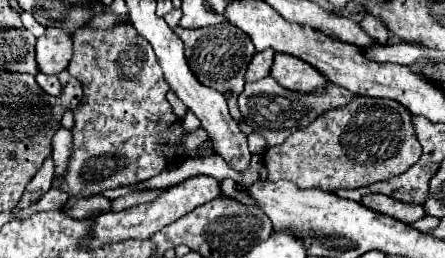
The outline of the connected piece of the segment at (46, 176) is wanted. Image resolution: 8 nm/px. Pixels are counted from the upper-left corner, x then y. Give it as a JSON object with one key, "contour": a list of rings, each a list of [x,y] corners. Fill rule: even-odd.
{"contour":[[[50,156],[50,158],[44,160],[42,168],[36,172],[36,176],[32,178],[32,182],[26,186],[24,196],[22,196],[22,200],[18,202],[16,208],[28,208],[32,204],[32,194],[34,194],[34,202],[38,202],[40,198],[36,198],[36,196],[42,196],[42,194],[46,194],[50,190],[52,178],[54,178],[54,160]]]}

